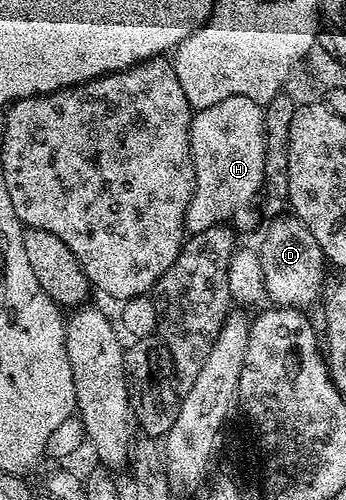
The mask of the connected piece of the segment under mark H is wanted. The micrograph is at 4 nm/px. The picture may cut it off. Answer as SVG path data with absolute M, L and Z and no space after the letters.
M234 95L214 106L199 109L190 126L190 154L196 185L188 203L185 229L189 233L213 228L216 224L248 232L262 219L264 145L263 105Z

